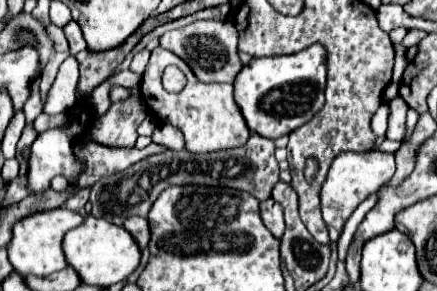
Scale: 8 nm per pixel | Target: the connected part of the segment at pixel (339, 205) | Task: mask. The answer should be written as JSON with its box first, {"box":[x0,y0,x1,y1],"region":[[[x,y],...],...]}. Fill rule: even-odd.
{"box":[322,150,394,242],"region":[[[370,150],[370,152],[342,152],[334,158],[330,172],[326,176],[326,182],[322,186],[322,212],[324,222],[328,226],[332,242],[336,242],[344,230],[346,220],[350,214],[358,208],[362,200],[366,200],[370,194],[378,192],[388,178],[394,174],[394,154],[382,152],[382,150]]]}

